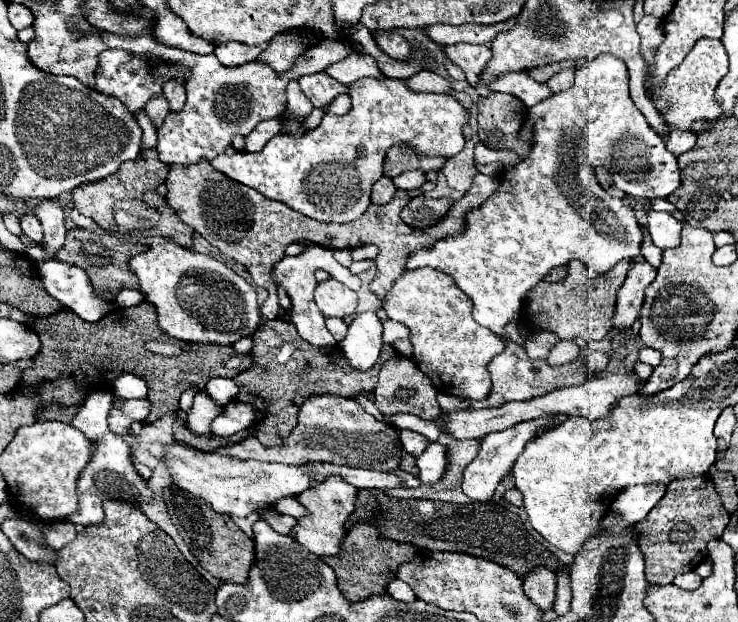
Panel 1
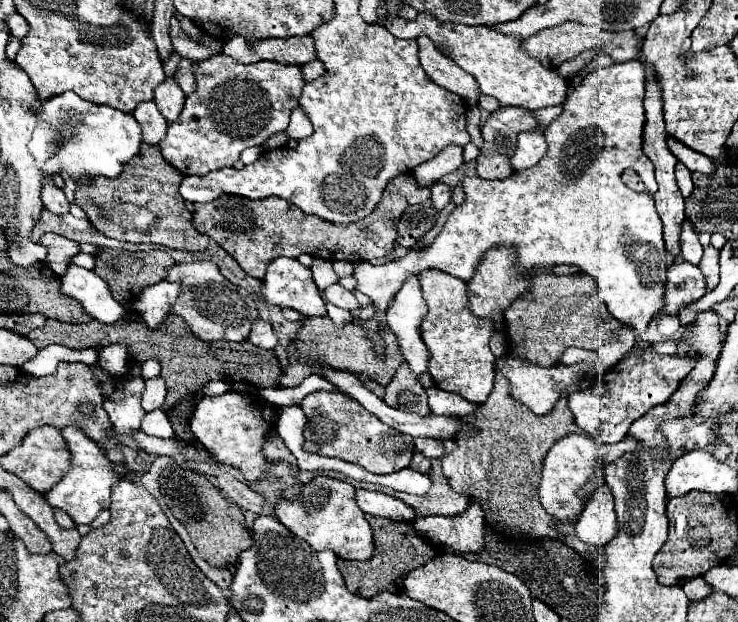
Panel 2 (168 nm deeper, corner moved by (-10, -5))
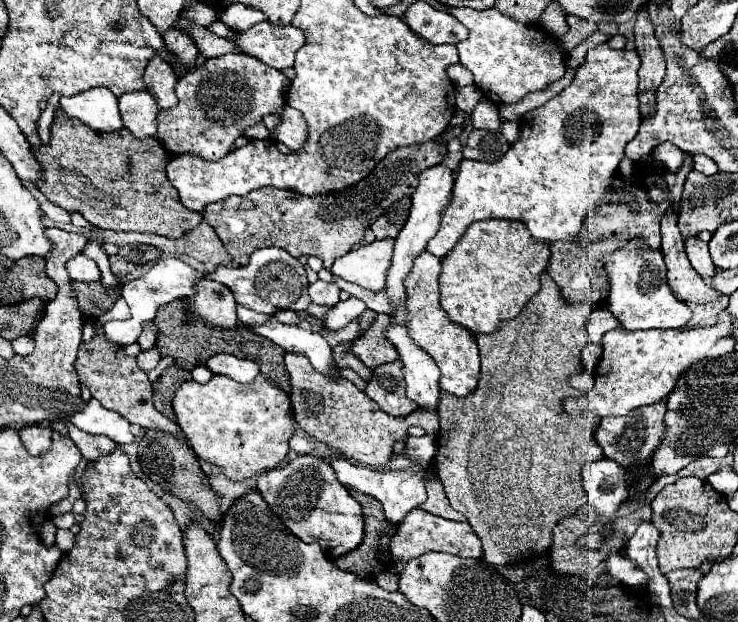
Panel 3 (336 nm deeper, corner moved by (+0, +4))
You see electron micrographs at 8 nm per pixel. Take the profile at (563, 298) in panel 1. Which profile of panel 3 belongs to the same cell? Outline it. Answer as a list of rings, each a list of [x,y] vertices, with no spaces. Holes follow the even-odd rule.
[[[544,272],[542,274],[542,288],[536,296],[532,296],[532,300],[528,300],[528,304],[524,306],[524,312],[520,312],[520,316],[516,316],[516,320],[508,320],[502,324],[502,328],[498,332],[494,332],[492,336],[484,334],[484,336],[476,336],[476,344],[480,350],[480,380],[478,386],[474,388],[474,392],[470,392],[468,396],[460,398],[448,392],[442,392],[440,396],[440,408],[438,408],[438,416],[440,416],[440,432],[436,436],[438,442],[438,454],[434,458],[434,466],[436,466],[436,474],[440,476],[440,482],[444,486],[444,492],[452,504],[452,508],[456,512],[460,512],[462,516],[466,516],[468,524],[474,528],[474,532],[478,534],[482,548],[484,548],[484,560],[494,564],[494,566],[512,566],[518,564],[530,556],[538,556],[542,552],[546,552],[552,544],[552,528],[564,518],[570,516],[572,512],[576,512],[578,508],[582,508],[586,504],[586,492],[584,492],[584,484],[582,484],[582,470],[584,464],[590,464],[594,460],[604,458],[600,444],[596,444],[596,424],[598,418],[594,414],[590,414],[588,410],[584,412],[584,416],[572,418],[564,408],[562,402],[566,398],[578,398],[584,392],[576,390],[570,386],[570,376],[578,374],[578,370],[582,370],[582,362],[580,362],[580,350],[586,346],[586,320],[590,316],[594,308],[588,304],[566,304],[560,288],[556,286],[556,282]]]

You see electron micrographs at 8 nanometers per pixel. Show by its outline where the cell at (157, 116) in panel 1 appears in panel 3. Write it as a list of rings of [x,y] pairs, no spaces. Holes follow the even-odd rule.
[[[154,56],[152,62],[148,62],[144,72],[146,90],[156,98],[160,108],[170,108],[178,104],[178,98],[174,94],[174,86],[178,82],[172,66],[164,62],[160,56]]]

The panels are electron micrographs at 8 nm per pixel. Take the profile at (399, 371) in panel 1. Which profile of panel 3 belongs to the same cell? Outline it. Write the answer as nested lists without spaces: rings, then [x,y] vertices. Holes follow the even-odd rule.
[[[400,360],[380,364],[368,382],[366,394],[378,402],[380,410],[396,418],[408,416],[412,410],[416,410],[412,400],[408,400],[404,394],[404,372]]]

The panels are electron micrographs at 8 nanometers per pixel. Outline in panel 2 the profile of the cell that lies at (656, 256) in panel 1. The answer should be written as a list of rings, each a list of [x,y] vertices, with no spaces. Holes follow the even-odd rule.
[[[672,261],[666,269],[666,303],[662,313],[676,315],[680,305],[698,301],[706,291],[702,271],[688,261]]]

